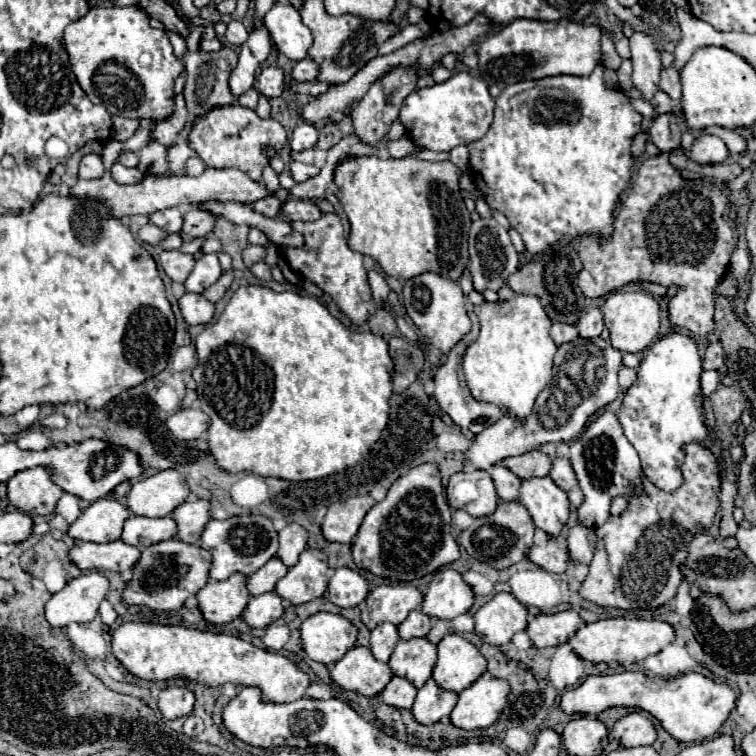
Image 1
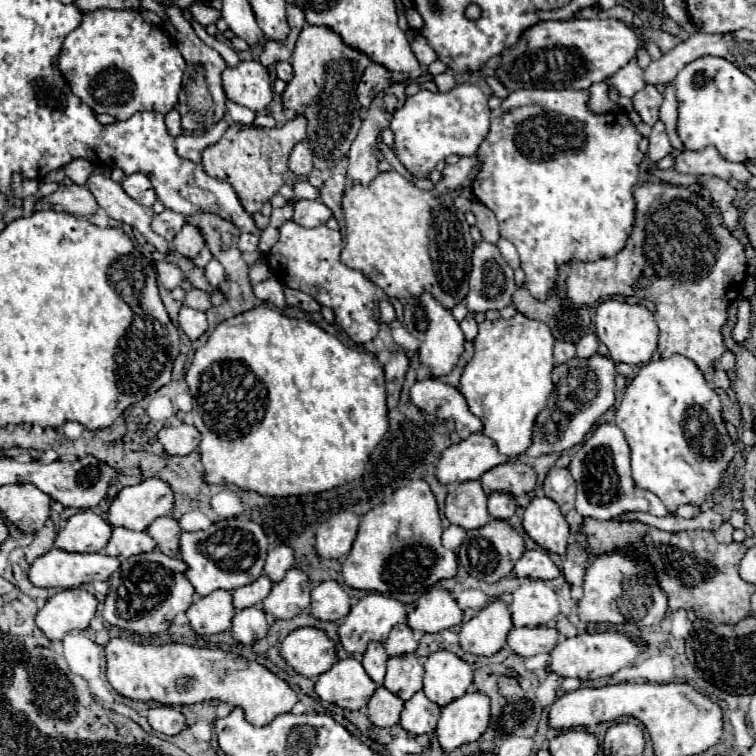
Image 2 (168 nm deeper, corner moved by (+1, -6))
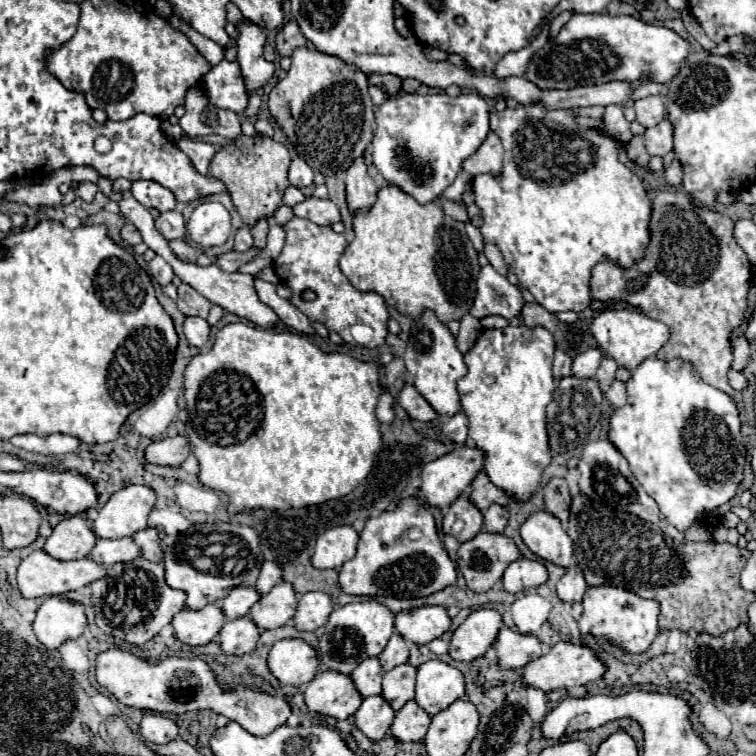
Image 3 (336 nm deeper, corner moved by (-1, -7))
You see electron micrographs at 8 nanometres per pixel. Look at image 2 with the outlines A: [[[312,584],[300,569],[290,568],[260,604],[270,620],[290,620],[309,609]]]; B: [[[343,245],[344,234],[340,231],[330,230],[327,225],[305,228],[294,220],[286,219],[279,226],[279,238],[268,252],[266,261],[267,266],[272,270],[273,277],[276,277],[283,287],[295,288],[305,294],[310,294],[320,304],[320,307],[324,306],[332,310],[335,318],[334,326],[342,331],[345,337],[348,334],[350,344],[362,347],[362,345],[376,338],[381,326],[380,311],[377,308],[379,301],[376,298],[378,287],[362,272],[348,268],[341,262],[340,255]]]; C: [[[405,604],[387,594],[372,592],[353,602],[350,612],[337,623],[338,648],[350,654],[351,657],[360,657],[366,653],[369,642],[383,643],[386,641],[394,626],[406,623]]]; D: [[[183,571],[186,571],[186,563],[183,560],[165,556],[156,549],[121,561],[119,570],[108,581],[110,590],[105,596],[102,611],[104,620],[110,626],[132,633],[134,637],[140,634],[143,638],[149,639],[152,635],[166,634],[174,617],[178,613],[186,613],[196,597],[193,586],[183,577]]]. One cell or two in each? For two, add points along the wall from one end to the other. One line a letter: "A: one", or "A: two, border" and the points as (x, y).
A: one
B: one
C: one
D: one

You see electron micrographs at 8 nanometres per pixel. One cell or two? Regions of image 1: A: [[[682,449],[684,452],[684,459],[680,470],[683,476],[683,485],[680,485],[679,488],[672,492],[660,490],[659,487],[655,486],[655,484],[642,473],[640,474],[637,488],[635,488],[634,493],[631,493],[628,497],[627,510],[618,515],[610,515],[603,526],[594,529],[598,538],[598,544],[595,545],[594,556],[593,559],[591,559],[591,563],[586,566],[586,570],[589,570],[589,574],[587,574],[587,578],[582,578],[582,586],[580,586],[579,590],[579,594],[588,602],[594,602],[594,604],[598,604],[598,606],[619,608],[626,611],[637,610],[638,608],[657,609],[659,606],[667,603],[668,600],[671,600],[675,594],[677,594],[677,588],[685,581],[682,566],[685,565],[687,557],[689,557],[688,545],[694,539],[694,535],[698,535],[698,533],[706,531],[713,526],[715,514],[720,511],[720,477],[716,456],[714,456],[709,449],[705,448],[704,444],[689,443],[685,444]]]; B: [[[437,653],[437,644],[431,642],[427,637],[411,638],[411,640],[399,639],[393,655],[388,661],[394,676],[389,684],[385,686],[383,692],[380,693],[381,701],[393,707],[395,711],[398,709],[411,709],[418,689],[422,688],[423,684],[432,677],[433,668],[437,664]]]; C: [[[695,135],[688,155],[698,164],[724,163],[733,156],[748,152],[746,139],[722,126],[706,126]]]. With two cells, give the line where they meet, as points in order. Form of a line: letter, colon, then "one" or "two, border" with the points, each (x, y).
A: one
B: two, border (394, 675), (406, 677), (418, 688)
C: two, border (696, 135), (704, 132), (716, 135), (726, 145), (731, 156)

